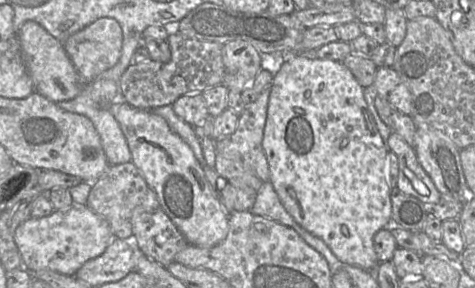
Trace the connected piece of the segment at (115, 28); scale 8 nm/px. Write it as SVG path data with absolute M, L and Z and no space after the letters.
M100 18L82 30L69 36L64 49L74 65L83 85L92 83L99 75L114 67L122 54L123 32L120 24L113 18Z

